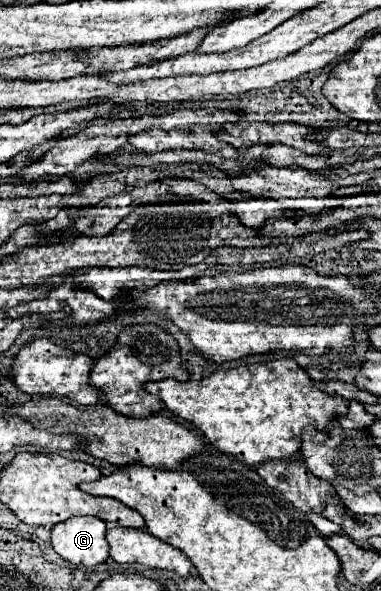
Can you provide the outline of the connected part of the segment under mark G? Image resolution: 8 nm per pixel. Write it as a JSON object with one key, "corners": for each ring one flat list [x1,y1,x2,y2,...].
{"corners":[[72,517,52,527,50,543,54,551,74,563,94,567,110,555,106,543,106,523,94,517]]}

